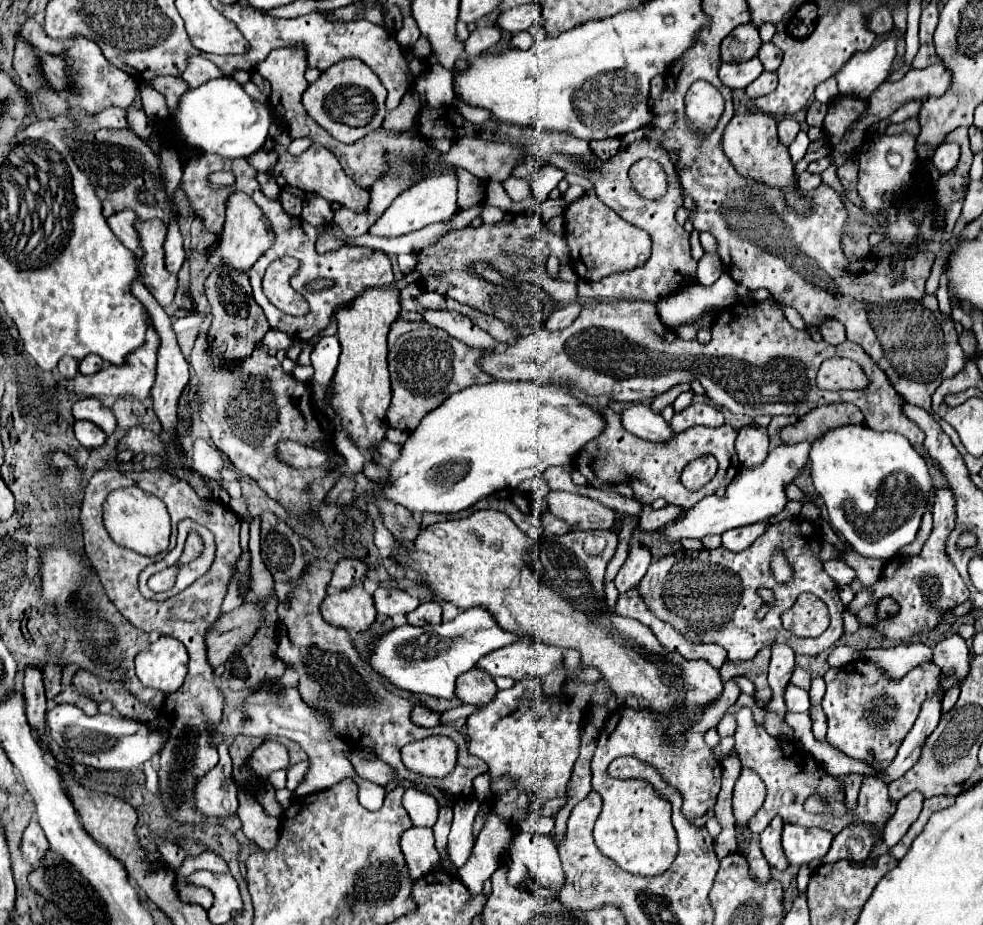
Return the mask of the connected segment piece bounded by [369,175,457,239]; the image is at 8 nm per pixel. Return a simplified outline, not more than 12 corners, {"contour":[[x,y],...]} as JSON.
{"contour":[[453,175],[403,191],[369,233],[391,239],[449,219]]}

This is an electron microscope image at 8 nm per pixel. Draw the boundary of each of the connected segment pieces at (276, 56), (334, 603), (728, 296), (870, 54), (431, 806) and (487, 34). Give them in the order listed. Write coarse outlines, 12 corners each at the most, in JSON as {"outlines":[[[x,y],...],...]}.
{"outlines":[[[275,49],[257,63],[269,105],[291,139],[327,145],[301,105],[305,53]],[[359,583],[327,595],[321,615],[361,633],[373,625],[373,595]],[[735,280],[691,285],[657,305],[663,323],[687,323],[735,304]],[[893,29],[835,75],[841,95],[869,97],[891,69]],[[415,789],[403,795],[411,821],[433,827],[437,801]],[[499,27],[475,29],[465,41],[469,57],[493,47],[501,37]]]}

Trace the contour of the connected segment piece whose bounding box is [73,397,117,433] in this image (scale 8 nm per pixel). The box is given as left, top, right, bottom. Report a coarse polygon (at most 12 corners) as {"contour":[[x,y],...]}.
{"contour":[[97,397],[73,405],[75,419],[87,419],[111,433],[115,415]]}

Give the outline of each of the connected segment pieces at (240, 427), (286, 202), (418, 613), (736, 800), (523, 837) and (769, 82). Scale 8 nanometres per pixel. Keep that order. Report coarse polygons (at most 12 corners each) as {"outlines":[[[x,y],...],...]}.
{"outlines":[[[259,341],[243,361],[191,351],[213,443],[303,527],[341,475],[311,387]],[[282,191],[280,202],[293,217],[301,215],[303,201]],[[425,601],[411,613],[407,623],[427,625],[441,621],[441,607]],[[743,767],[733,789],[737,829],[763,805],[767,789]],[[517,833],[513,849],[533,879],[559,895],[559,853],[547,835]],[[763,71],[745,93],[755,99],[777,85],[777,73]]]}

